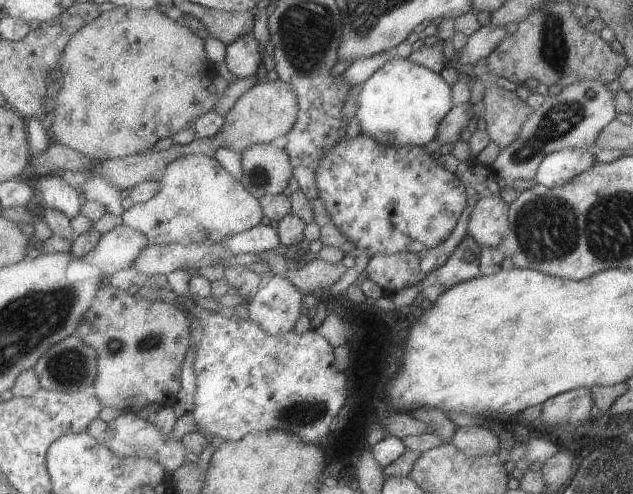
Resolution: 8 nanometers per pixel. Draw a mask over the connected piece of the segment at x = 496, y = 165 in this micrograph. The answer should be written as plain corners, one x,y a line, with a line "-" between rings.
579,81
561,88
558,95
544,96
541,105
523,121
517,139
501,148
491,168
508,183
514,179
534,180
540,159
545,155
561,149
592,146
599,131
615,117
613,96
599,81

